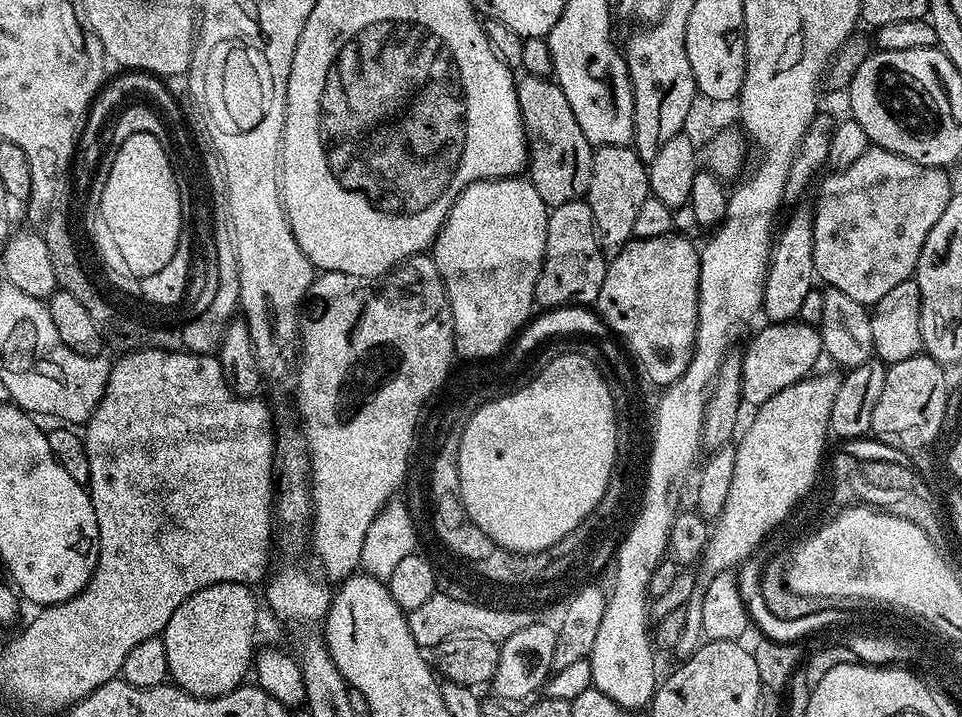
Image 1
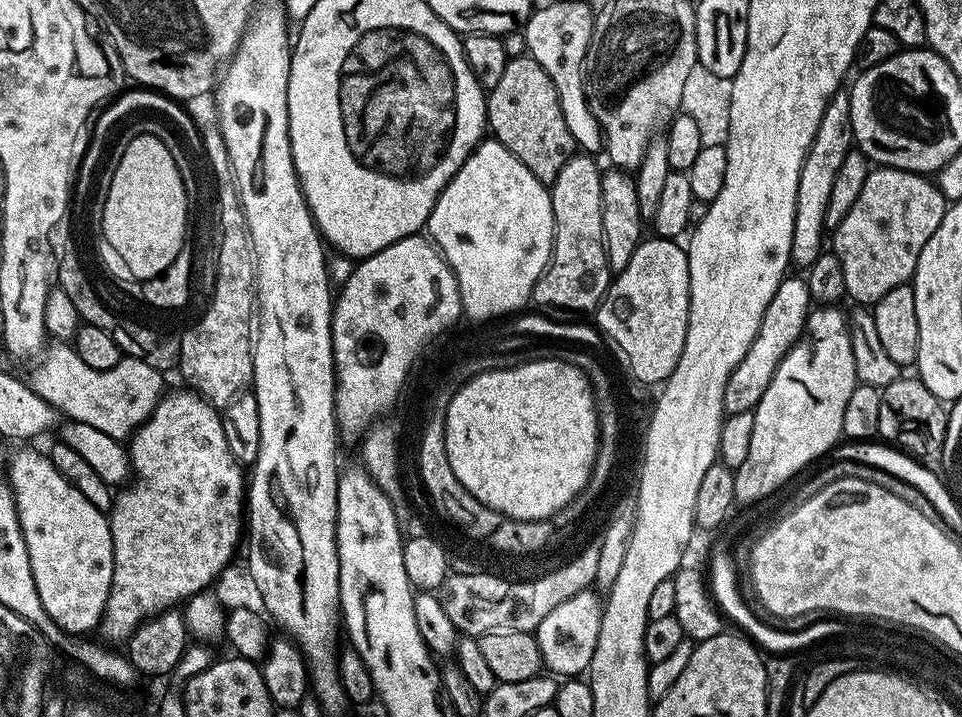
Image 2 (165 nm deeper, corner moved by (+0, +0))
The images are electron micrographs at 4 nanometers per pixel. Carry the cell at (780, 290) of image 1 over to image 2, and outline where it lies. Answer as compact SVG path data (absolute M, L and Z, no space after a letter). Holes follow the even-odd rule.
M835 92L822 110L822 122L818 122L818 134L810 142L810 150L802 162L802 174L798 174L798 198L794 214L794 236L792 238L791 263L807 270L822 253L826 244L826 205L830 202L830 190L834 187L834 177L848 152L853 151L852 123L850 122L850 98L848 92Z

